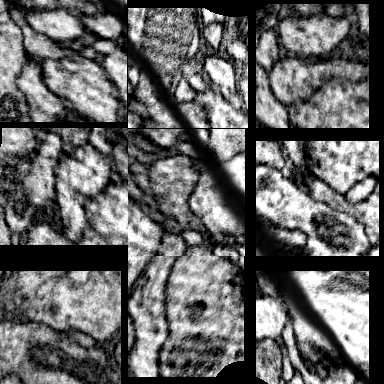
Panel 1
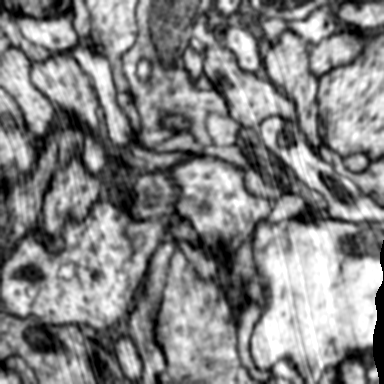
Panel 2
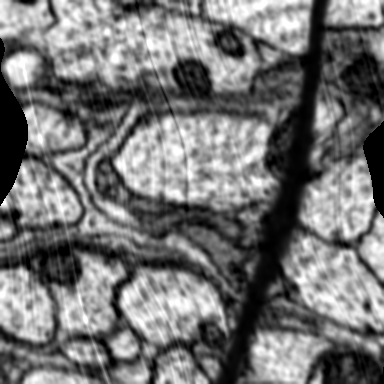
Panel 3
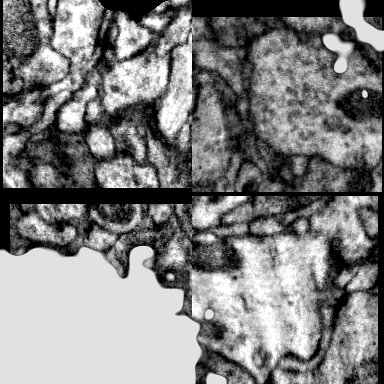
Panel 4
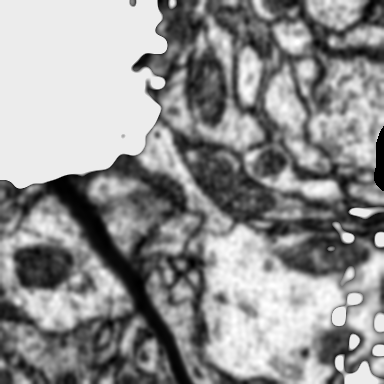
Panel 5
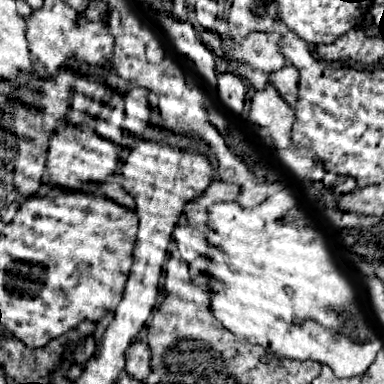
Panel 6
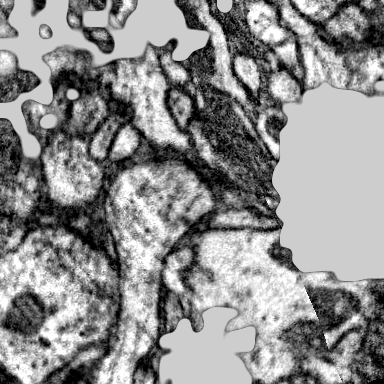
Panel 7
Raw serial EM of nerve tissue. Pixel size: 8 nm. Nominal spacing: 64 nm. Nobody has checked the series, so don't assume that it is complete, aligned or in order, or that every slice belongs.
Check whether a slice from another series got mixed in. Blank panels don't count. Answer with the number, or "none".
3

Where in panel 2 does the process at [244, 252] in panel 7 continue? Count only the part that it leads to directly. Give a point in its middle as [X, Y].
[321, 294]

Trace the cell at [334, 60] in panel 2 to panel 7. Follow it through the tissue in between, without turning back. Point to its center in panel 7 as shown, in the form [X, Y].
[287, 54]

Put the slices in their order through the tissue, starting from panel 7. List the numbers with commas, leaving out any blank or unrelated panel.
7, 6, 5, 4, 2, 1

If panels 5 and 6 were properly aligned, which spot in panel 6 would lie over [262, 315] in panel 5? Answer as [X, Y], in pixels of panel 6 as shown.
[300, 285]

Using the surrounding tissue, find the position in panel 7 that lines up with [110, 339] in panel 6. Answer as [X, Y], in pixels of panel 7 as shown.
[116, 362]

